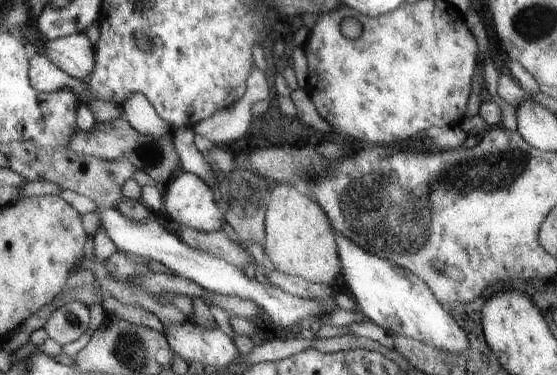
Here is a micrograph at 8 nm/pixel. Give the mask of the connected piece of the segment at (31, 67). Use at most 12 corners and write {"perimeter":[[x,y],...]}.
{"perimeter":[[29,53],[27,78],[39,94],[65,88],[81,103],[97,100],[83,82],[47,57]]}

